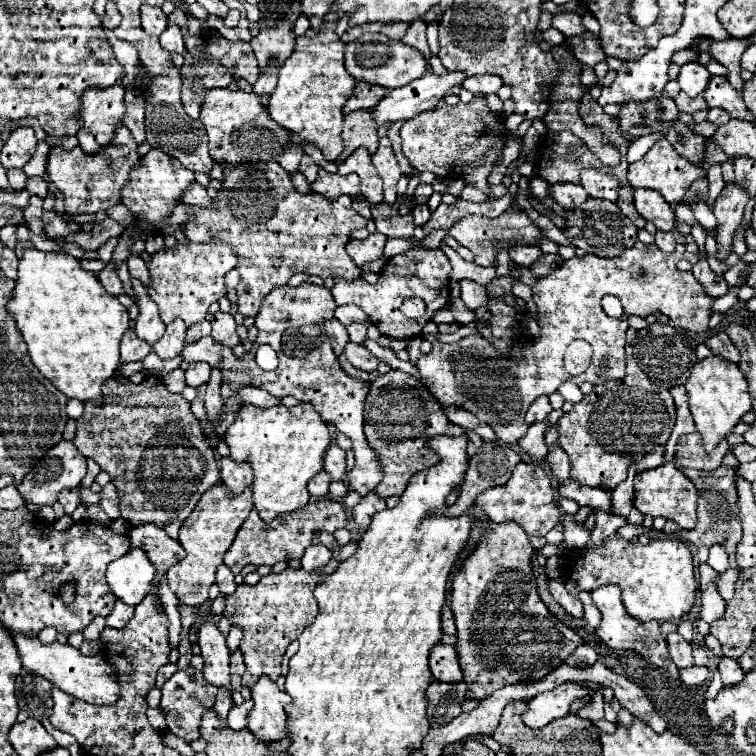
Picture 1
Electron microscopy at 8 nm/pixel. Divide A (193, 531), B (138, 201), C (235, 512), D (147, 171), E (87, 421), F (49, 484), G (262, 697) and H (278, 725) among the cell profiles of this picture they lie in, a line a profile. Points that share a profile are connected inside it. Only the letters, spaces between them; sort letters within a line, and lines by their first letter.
A C
B D
E
F
G H

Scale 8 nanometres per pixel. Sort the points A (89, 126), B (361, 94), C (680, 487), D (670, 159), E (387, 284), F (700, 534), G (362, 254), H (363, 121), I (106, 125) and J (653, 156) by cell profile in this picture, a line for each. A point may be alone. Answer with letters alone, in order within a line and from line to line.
A I
B
C
D J
E
F
G
H

